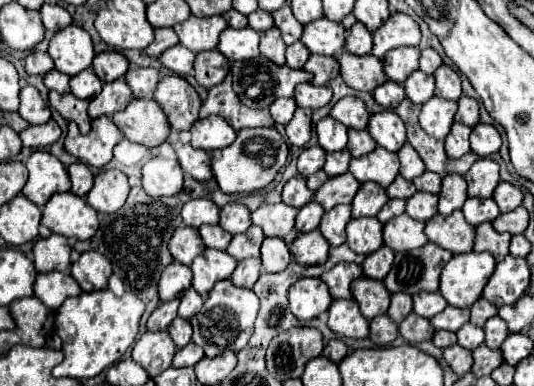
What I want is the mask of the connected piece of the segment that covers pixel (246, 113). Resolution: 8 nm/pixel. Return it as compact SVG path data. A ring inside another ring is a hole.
M230 74L222 84L208 90L208 98L200 108L200 118L208 118L212 114L222 116L236 132L254 126L274 126L274 120L270 118L270 112L266 108L254 110L238 100L238 96L232 90Z

